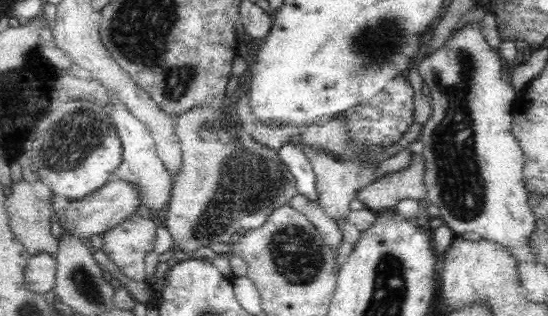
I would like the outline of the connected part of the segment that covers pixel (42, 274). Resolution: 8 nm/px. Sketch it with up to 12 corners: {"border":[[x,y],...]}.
{"border":[[49,253],[32,255],[24,268],[27,288],[44,294],[55,287]]}

